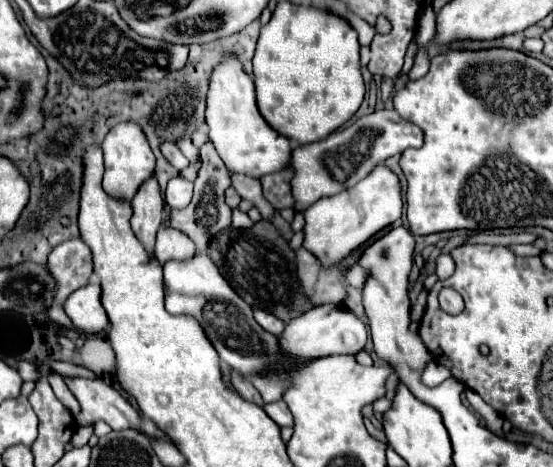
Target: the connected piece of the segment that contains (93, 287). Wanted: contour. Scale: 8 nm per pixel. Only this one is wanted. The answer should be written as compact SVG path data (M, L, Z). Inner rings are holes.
M91 281L89 285L73 291L63 305L71 323L85 333L99 333L107 327L109 319L101 305L101 285Z

